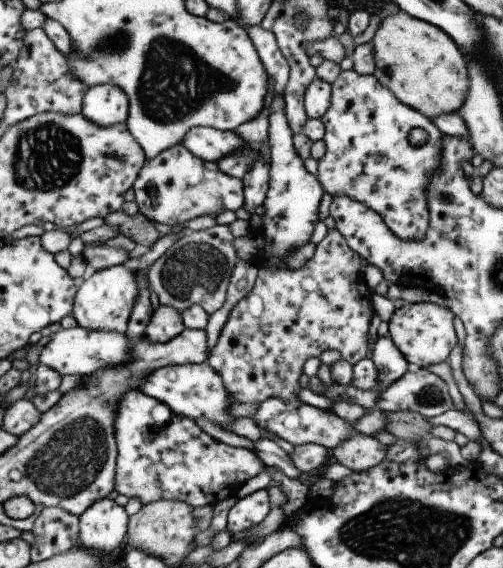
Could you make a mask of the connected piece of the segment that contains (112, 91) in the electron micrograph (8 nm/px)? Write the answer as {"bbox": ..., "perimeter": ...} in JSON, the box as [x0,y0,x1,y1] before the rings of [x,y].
{"bbox":[81,85,128,125],"perimeter":[[[94,85],[85,91],[81,114],[96,125],[125,123],[128,113],[128,97],[118,85]]]}

